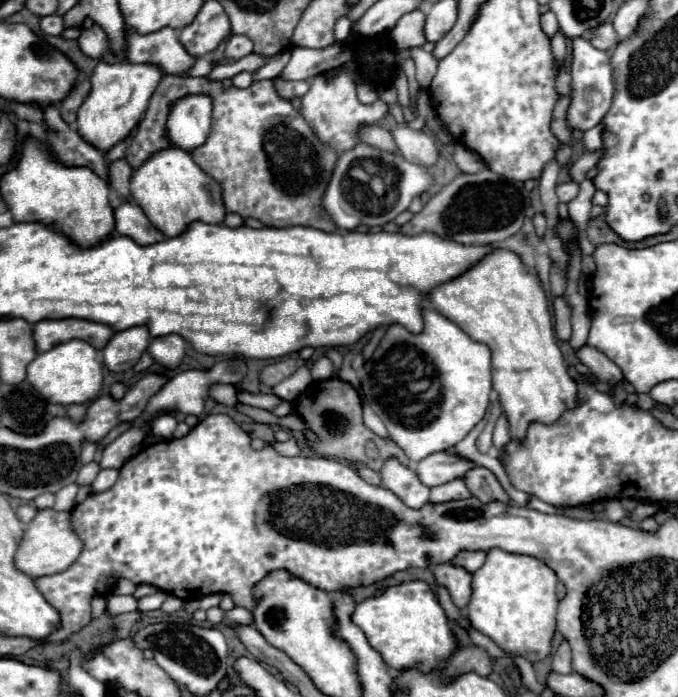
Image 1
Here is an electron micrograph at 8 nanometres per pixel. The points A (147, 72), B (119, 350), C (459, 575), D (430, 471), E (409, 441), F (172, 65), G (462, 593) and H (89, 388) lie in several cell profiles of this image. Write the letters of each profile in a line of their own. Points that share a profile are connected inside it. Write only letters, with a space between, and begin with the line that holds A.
A
B
C G
D
E
F
H

